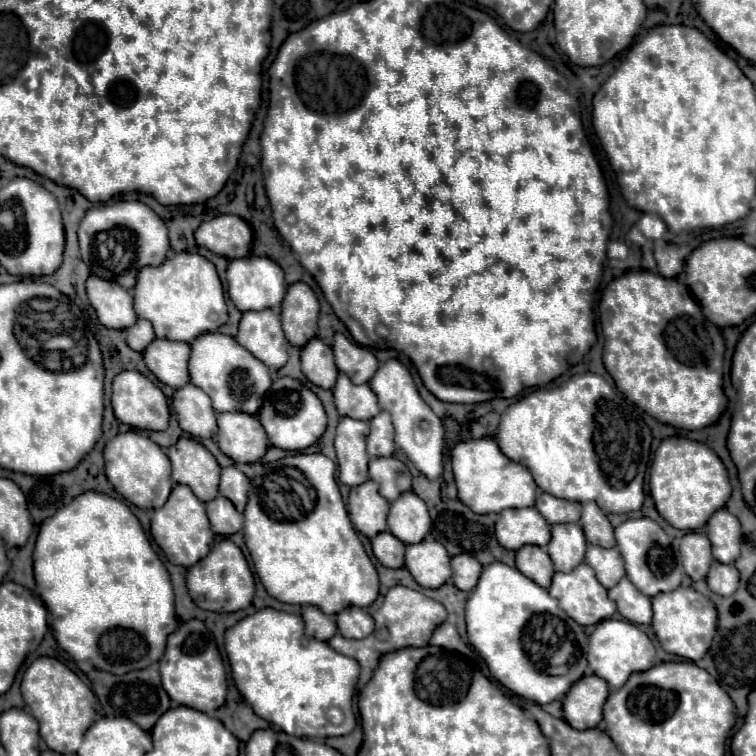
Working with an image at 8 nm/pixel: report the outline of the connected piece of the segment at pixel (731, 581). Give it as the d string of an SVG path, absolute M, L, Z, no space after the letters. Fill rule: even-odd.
M714 562L706 582L710 586L712 592L720 594L720 596L732 596L738 588L740 582L740 572L736 570L734 564L722 564L722 562Z

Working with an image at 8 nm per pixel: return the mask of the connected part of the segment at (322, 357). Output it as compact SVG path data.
M320 338L310 340L302 348L302 372L312 384L320 388L332 388L336 384L338 370L334 364L332 348Z

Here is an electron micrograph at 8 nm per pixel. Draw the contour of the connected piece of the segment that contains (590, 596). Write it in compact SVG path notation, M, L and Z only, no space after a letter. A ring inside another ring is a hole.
M584 562L572 572L556 572L548 592L580 626L598 624L616 612L616 602L608 598L606 588Z

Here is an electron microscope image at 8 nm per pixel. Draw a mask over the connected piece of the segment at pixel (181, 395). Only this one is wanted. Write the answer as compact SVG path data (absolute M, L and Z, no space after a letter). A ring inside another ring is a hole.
M186 384L174 392L174 410L184 432L194 438L210 438L216 434L216 412L210 398L194 384Z

